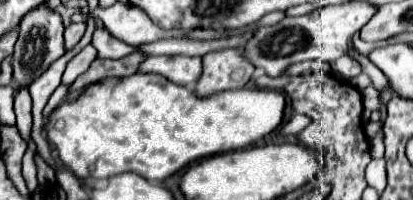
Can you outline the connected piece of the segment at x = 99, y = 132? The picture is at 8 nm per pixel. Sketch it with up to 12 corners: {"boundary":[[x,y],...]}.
{"boundary":[[157,73],[61,103],[47,139],[79,179],[255,145],[285,95],[197,97]]}

